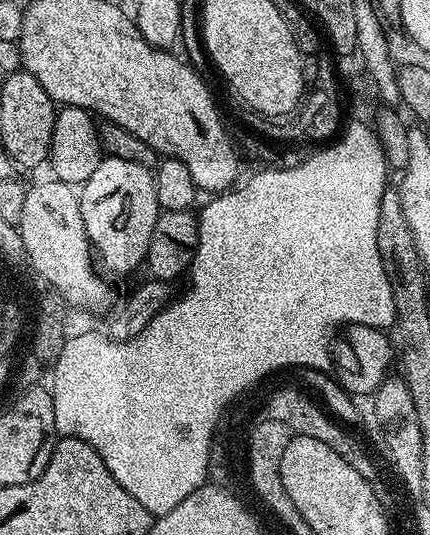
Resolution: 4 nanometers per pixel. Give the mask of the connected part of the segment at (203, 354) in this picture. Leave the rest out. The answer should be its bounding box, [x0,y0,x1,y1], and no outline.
[50,122,395,517]

